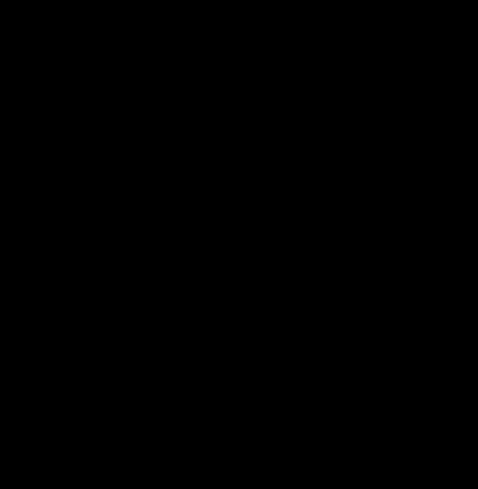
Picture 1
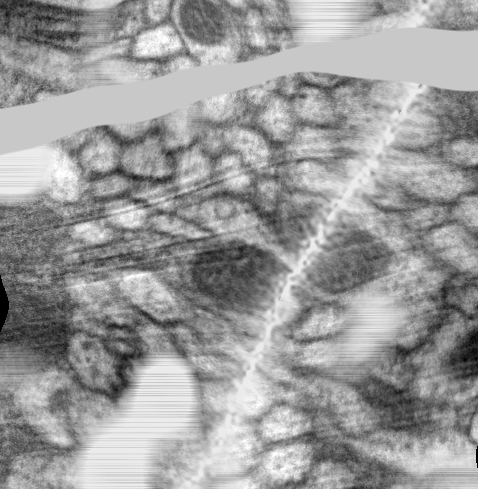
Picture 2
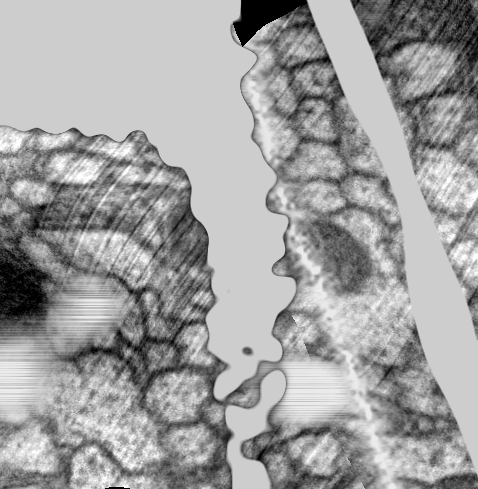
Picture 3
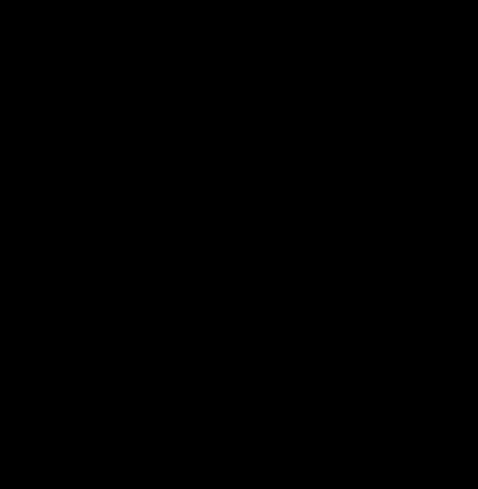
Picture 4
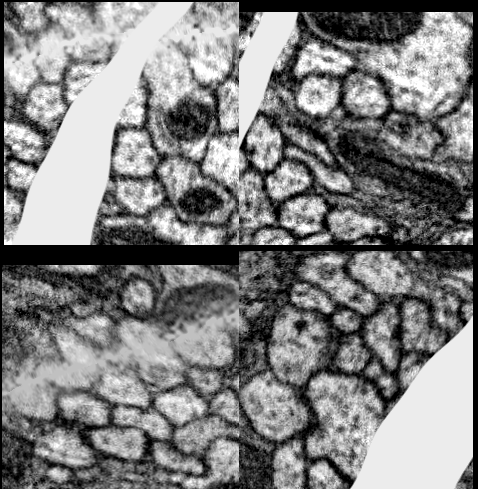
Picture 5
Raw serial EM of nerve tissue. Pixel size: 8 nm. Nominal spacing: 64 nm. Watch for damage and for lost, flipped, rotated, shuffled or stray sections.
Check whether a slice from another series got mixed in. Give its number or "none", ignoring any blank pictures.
none

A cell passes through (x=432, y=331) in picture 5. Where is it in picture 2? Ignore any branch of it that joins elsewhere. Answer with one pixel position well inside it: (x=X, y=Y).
(x=205, y=364)

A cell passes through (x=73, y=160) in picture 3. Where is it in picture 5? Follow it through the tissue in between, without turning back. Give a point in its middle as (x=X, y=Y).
(x=123, y=443)

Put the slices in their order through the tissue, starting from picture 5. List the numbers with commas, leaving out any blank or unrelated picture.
5, 2, 3

